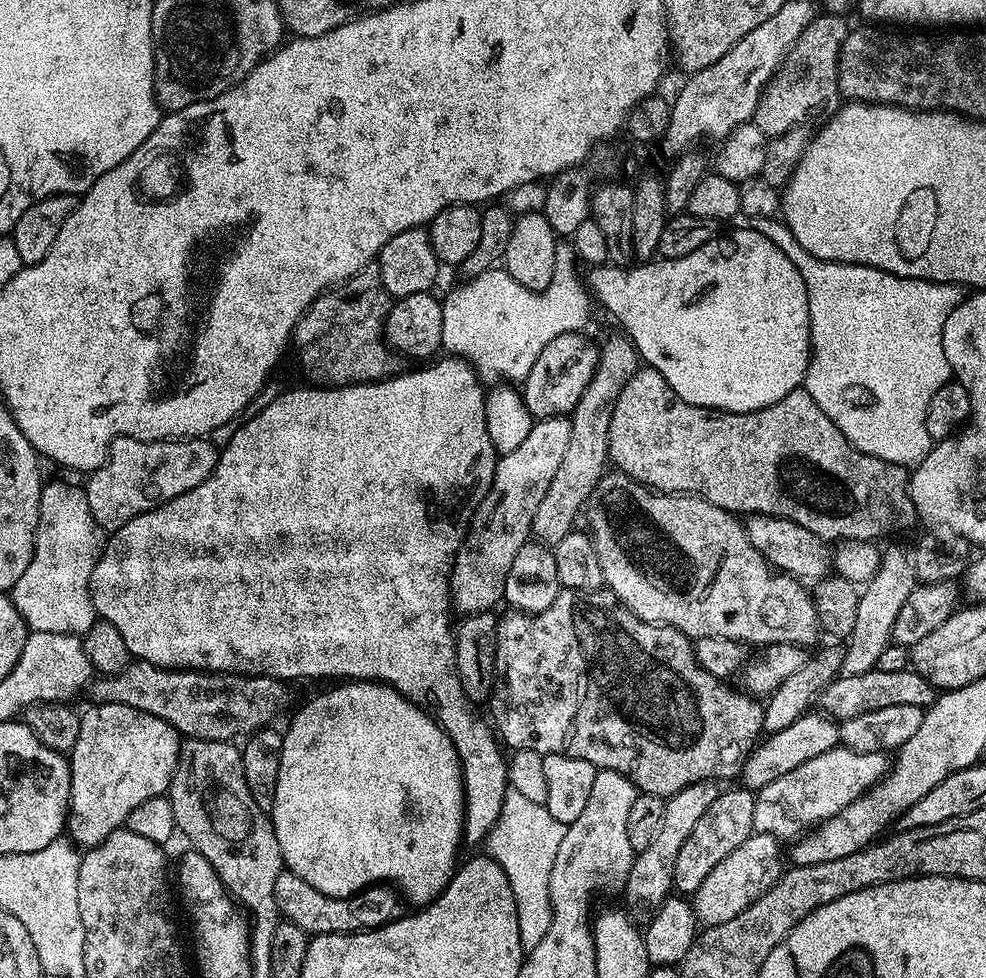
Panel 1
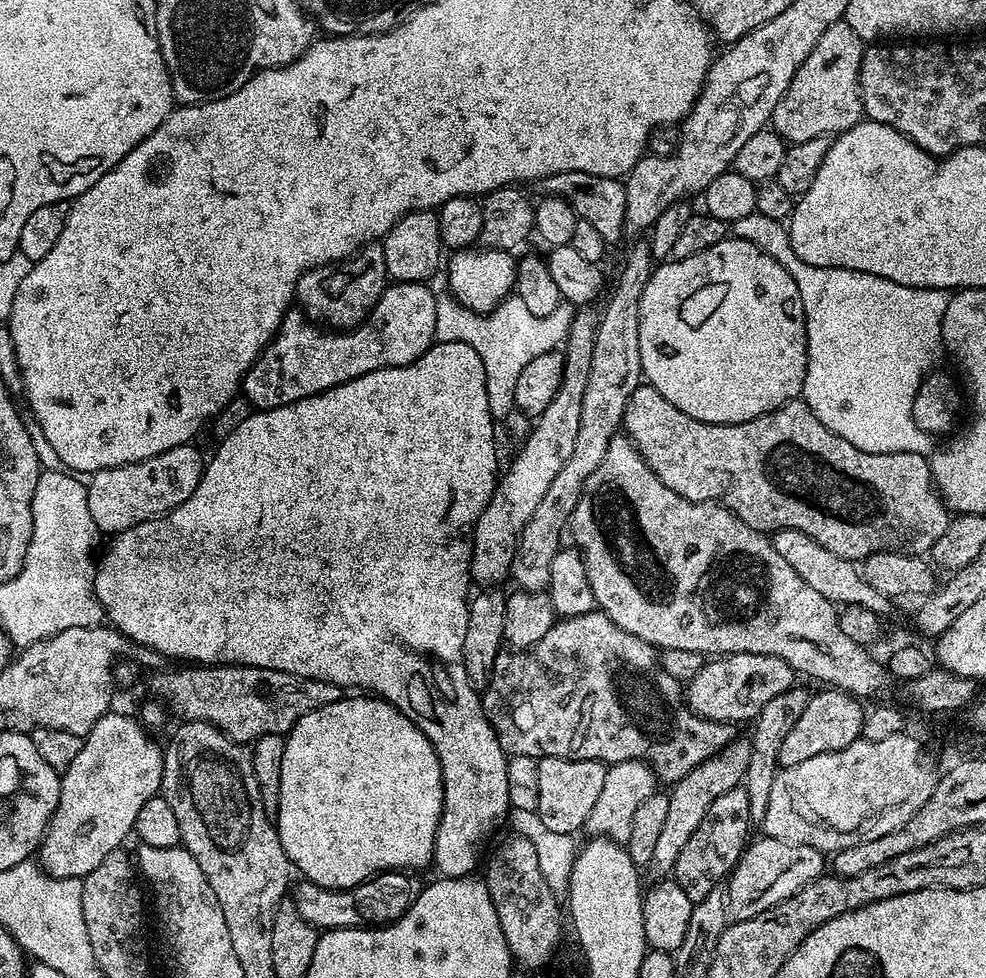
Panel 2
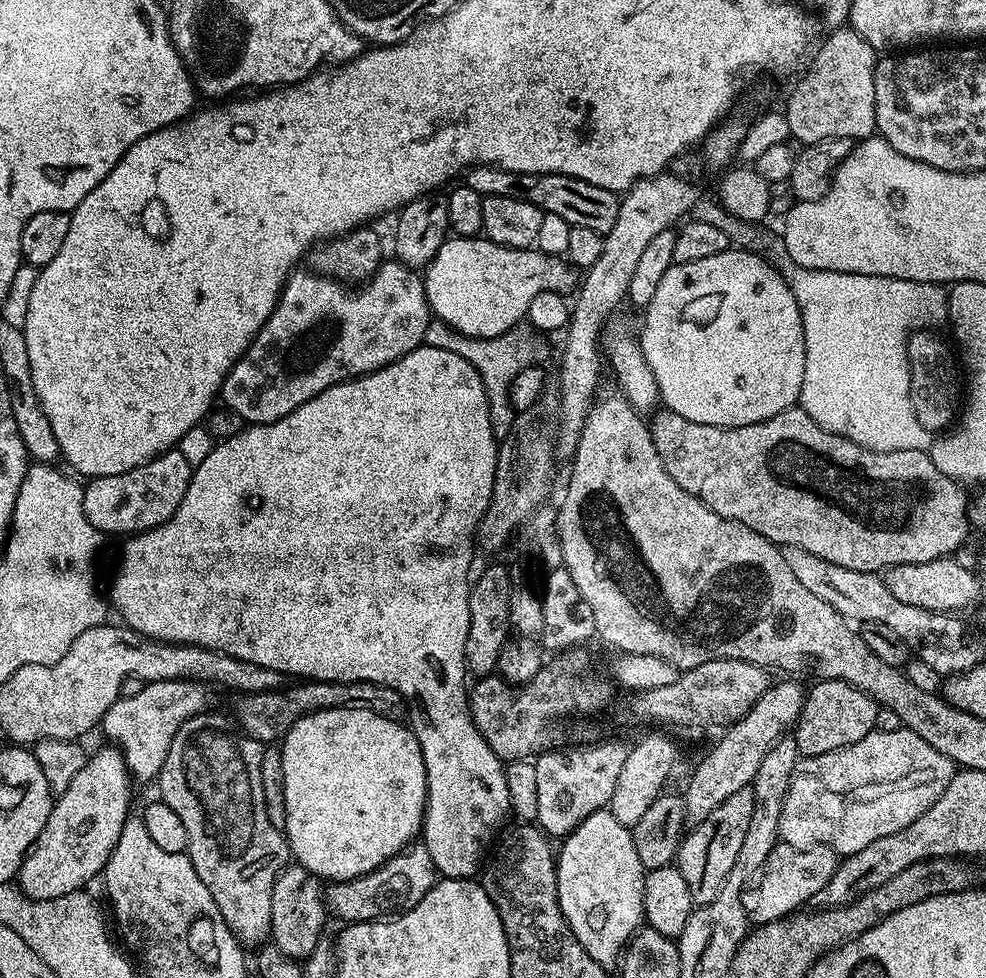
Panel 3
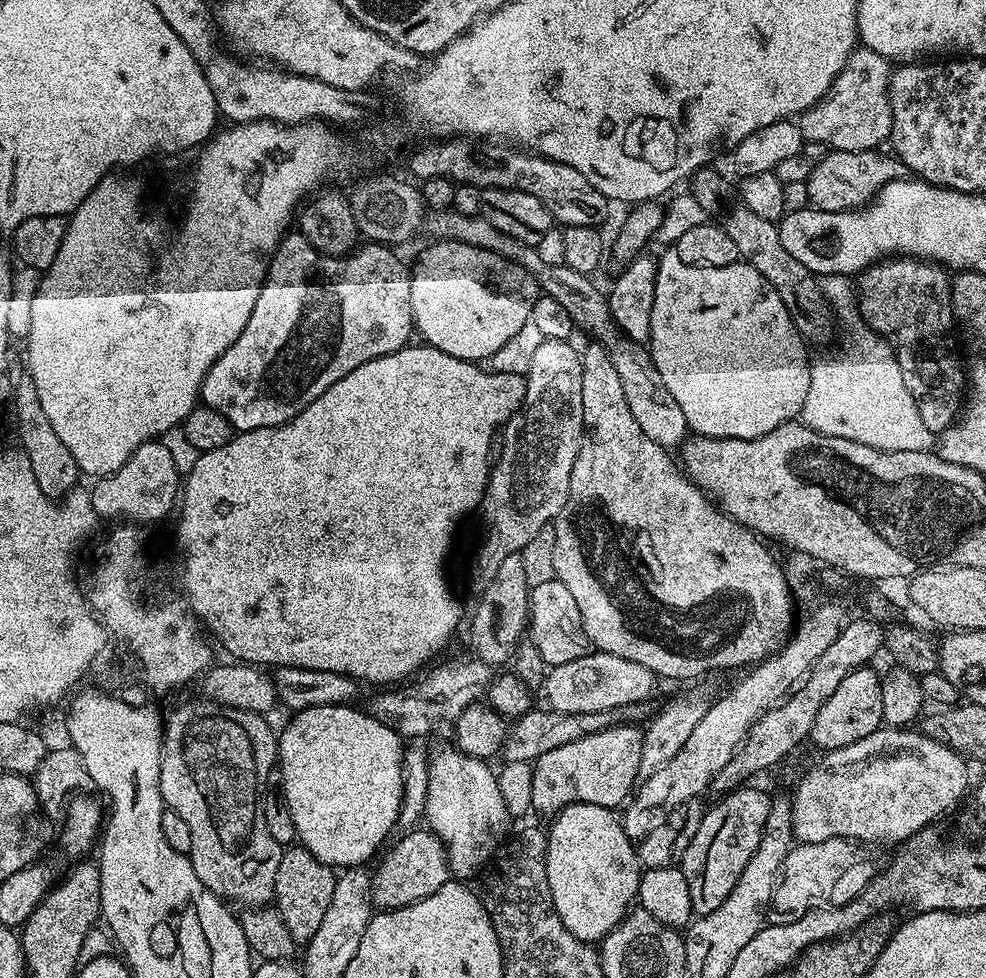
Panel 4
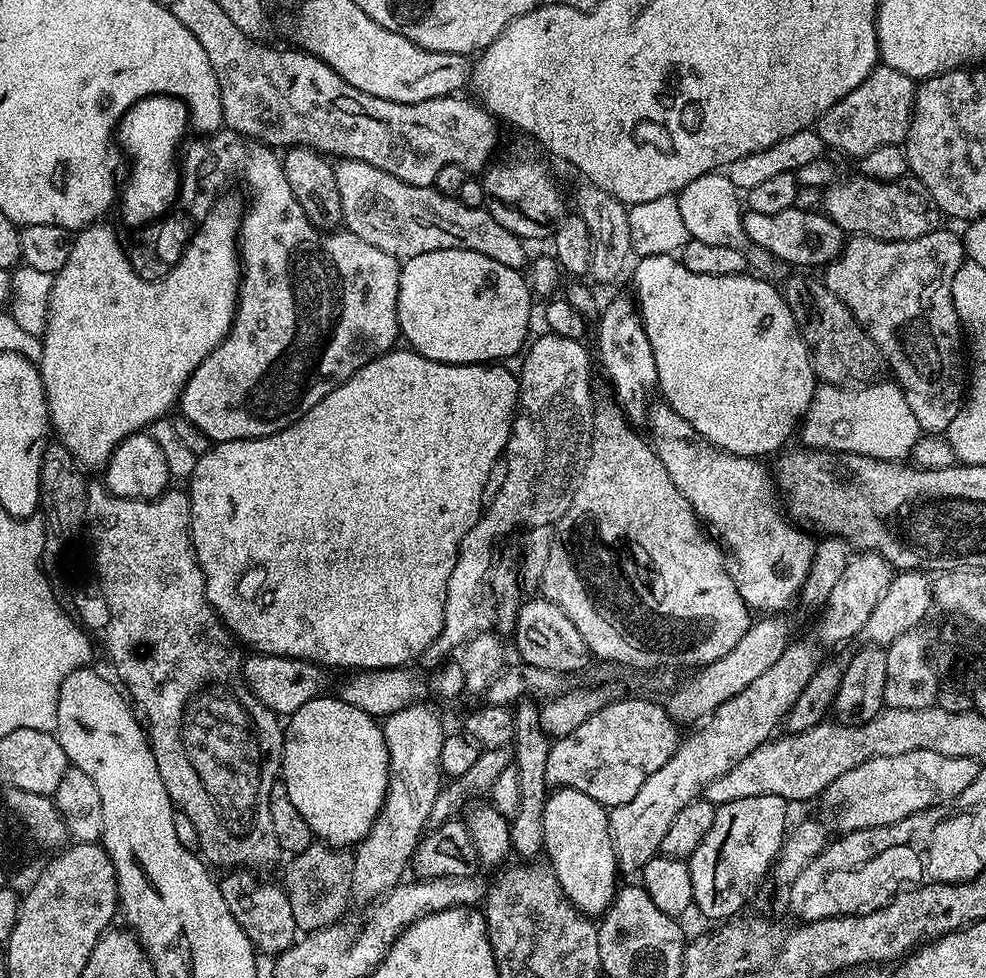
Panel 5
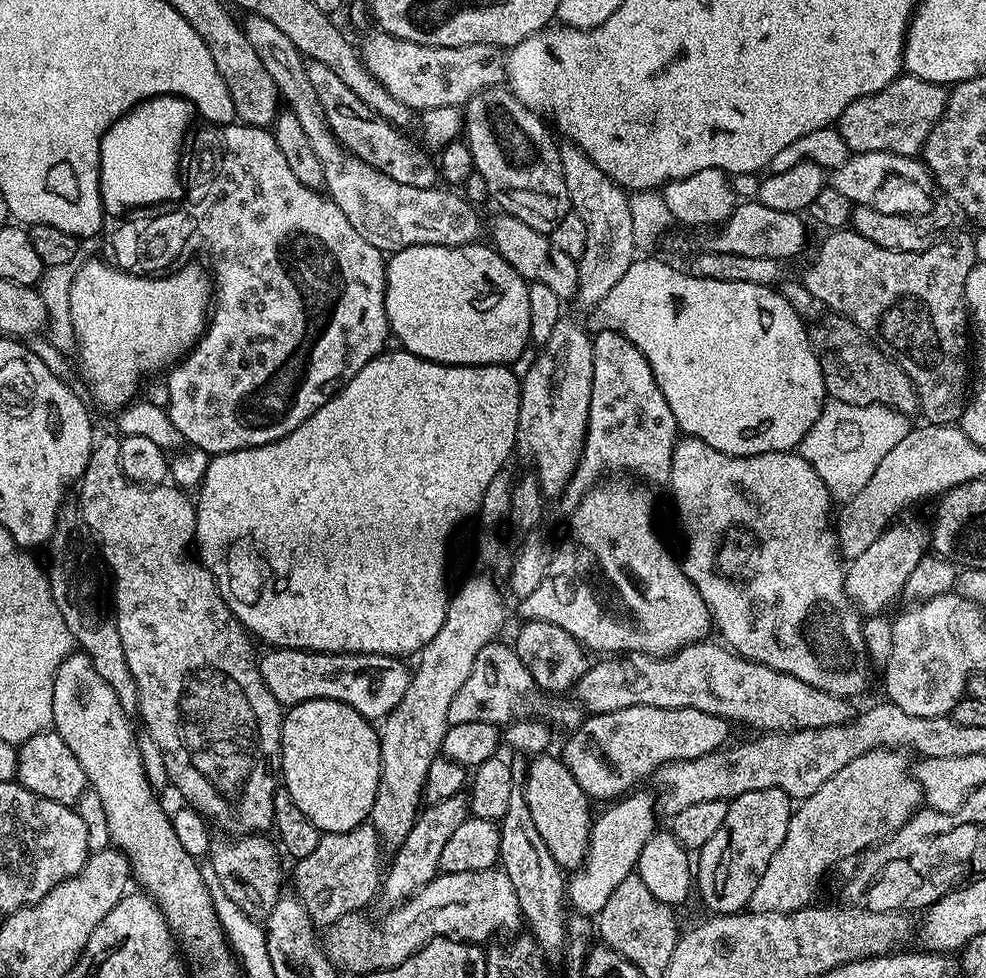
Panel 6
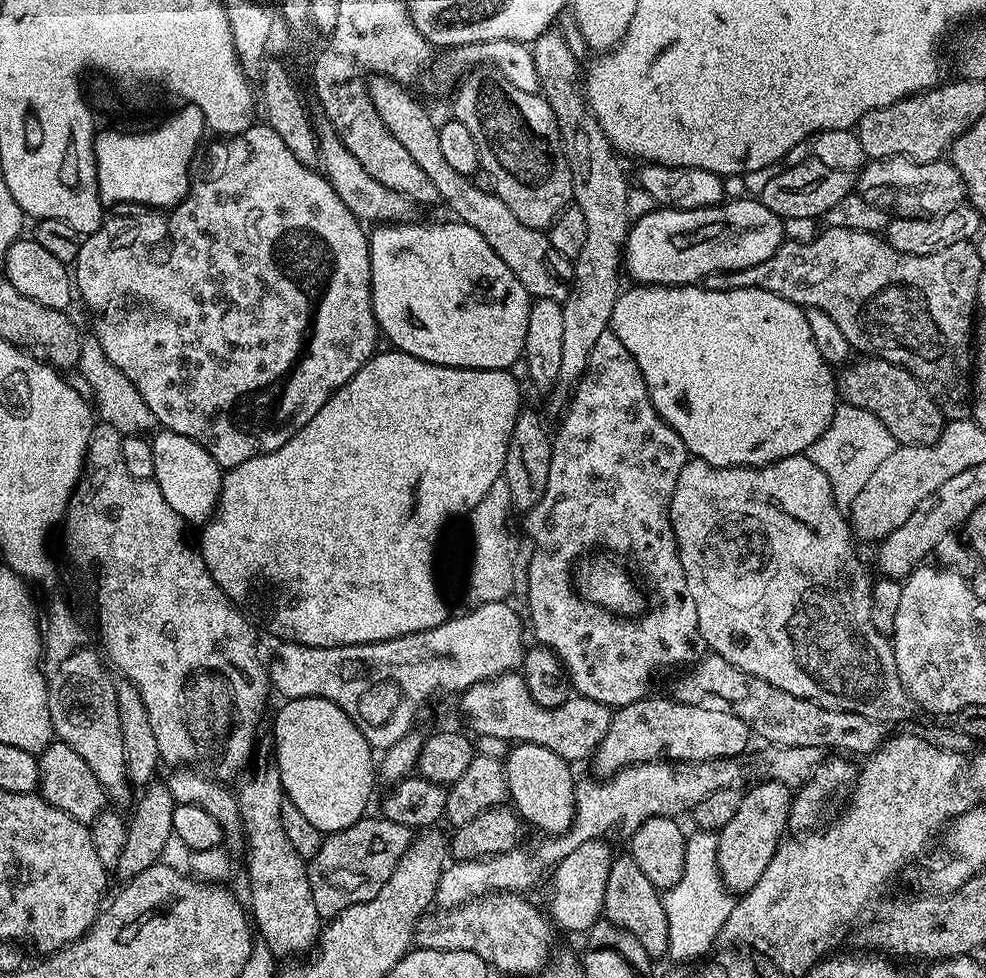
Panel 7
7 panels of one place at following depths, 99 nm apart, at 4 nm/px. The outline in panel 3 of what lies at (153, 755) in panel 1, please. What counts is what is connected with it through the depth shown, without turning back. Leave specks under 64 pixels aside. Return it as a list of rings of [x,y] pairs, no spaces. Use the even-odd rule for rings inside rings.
[[[107,746],[108,748],[100,748],[95,753],[89,755],[88,761],[82,766],[82,770],[78,770],[78,775],[70,781],[70,786],[66,786],[66,790],[59,793],[55,797],[52,809],[50,810],[50,818],[46,818],[46,826],[42,826],[42,834],[38,834],[38,838],[33,842],[31,848],[28,849],[28,854],[20,864],[18,873],[18,887],[21,892],[30,900],[53,900],[54,898],[62,898],[71,892],[81,891],[92,879],[99,877],[104,871],[106,862],[110,858],[110,854],[114,850],[114,846],[118,842],[118,834],[122,834],[122,826],[129,820],[130,812],[128,807],[132,804],[132,784],[134,785],[134,777],[128,770],[128,763],[125,762],[124,756],[115,747]]]

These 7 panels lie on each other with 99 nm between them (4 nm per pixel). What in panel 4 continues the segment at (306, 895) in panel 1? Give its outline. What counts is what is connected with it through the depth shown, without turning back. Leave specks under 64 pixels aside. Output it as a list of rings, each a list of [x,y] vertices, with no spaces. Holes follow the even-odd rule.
[[[416,830],[405,831],[408,833],[389,852],[380,869],[374,872],[372,903],[377,909],[391,910],[417,904],[422,898],[434,894],[434,890],[442,890],[442,886],[449,883],[448,849],[430,830],[412,831]]]

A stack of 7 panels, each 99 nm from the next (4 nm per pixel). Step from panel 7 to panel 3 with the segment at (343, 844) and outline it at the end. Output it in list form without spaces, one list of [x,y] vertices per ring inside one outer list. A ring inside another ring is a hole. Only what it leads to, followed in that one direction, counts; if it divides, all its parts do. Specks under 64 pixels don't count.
[[[289,863],[274,882],[274,894],[270,894],[271,943],[276,944],[291,960],[303,962],[322,942],[324,932],[324,888],[319,876],[306,870],[301,864]]]

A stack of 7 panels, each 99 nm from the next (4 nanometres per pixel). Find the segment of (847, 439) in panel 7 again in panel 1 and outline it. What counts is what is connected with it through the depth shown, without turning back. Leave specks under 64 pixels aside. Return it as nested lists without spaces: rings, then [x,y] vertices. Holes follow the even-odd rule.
[[[801,250],[796,256],[794,266],[798,266],[798,274],[802,274],[802,282],[806,282],[808,305],[810,306],[810,326],[812,327],[812,351],[808,361],[808,372],[804,375],[803,389],[818,402],[822,414],[842,430],[853,448],[862,450],[862,454],[870,454],[874,458],[882,458],[886,462],[894,462],[905,466],[915,466],[924,461],[926,454],[932,449],[933,441],[926,430],[926,414],[934,394],[942,390],[942,386],[953,379],[950,362],[946,362],[946,350],[942,350],[942,326],[946,326],[946,318],[964,301],[965,293],[959,284],[939,284],[933,280],[915,280],[905,276],[895,276],[870,266],[861,264],[835,264],[822,258],[814,258],[810,250]]]

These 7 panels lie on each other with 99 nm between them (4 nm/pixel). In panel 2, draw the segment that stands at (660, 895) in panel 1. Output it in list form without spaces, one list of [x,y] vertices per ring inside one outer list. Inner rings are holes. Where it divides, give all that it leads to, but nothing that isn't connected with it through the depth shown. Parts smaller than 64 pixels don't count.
[[[733,738],[722,751],[714,754],[710,760],[694,766],[694,770],[690,770],[690,774],[686,774],[686,778],[671,785],[670,791],[667,793],[670,807],[666,813],[658,843],[654,846],[654,856],[650,858],[650,862],[646,866],[647,871],[653,872],[653,877],[667,877],[675,869],[678,854],[682,854],[682,846],[686,846],[690,834],[694,834],[694,830],[698,830],[702,818],[706,818],[706,810],[710,810],[710,806],[714,806],[714,798],[726,794],[726,790],[741,787],[744,775],[750,766],[751,752],[751,739]]]

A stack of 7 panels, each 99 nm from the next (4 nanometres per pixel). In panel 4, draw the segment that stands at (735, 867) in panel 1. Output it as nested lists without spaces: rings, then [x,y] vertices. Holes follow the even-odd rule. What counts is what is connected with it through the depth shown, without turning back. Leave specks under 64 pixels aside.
[[[830,838],[826,842],[810,842],[809,844],[797,843],[789,851],[784,867],[780,871],[772,901],[766,909],[767,919],[773,924],[798,922],[798,918],[802,918],[802,914],[806,914],[811,908],[824,906],[829,902],[849,904],[876,877],[878,865],[872,857],[872,852],[873,849],[863,843],[842,838]]]

